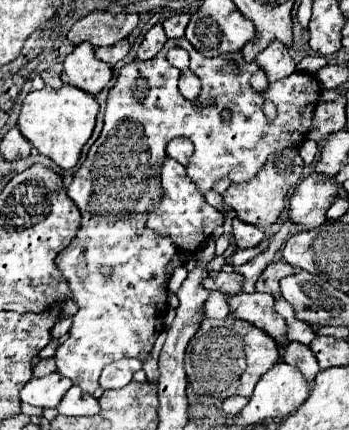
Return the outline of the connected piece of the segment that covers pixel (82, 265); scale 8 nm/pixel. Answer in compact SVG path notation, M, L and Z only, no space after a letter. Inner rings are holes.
M170 39L152 61L142 63L136 59L124 65L116 79L116 85L110 89L104 113L104 129L96 143L90 147L86 161L74 173L74 179L68 187L68 197L78 205L82 213L82 227L76 233L74 241L56 259L58 269L70 283L70 291L78 305L78 313L72 317L72 327L68 331L70 339L58 347L54 359L58 373L68 377L74 385L82 387L84 391L94 393L98 389L98 377L108 363L118 361L122 357L136 357L144 361L150 355L154 341L164 327L164 315L168 311L166 265L178 253L178 249L174 247L174 243L170 243L170 239L154 235L154 231L146 229L146 211L150 211L150 207L162 197L158 171L164 163L164 149L168 141L172 141L174 137L188 137L194 143L194 155L186 165L186 172L198 185L198 189L206 193L222 177L230 177L232 183L252 179L270 153L282 151L286 147L298 147L306 139L314 107L320 99L318 81L312 75L296 73L270 85L268 91L256 93L250 87L250 77L256 71L256 63L244 63L242 53L226 53L218 59L206 59L202 53L194 51L194 47L186 39ZM172 47L182 47L188 51L190 71L194 71L202 81L202 91L196 99L198 105L184 99L178 91L180 69L172 67L166 59ZM264 99L270 99L276 105L274 121L268 121L268 117L262 111ZM224 109L232 113L228 121L222 119ZM102 269L112 269L112 277L104 277Z

